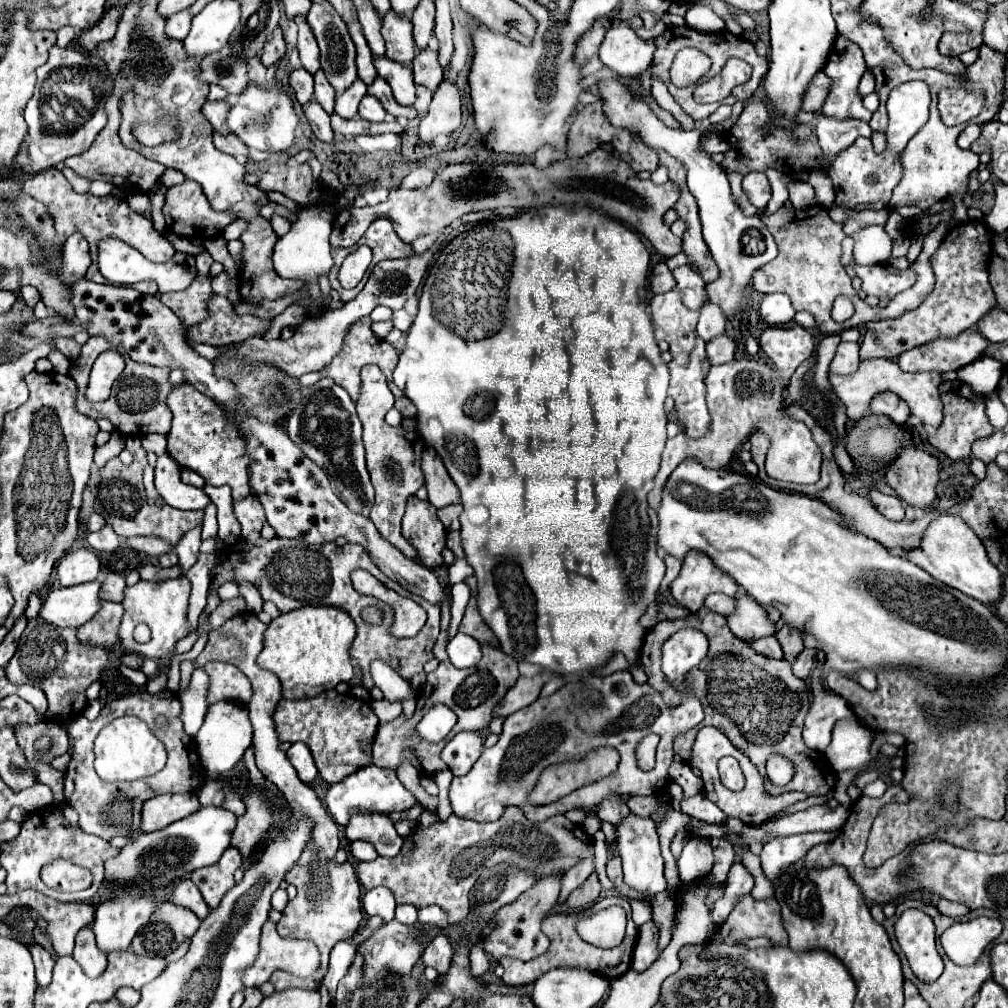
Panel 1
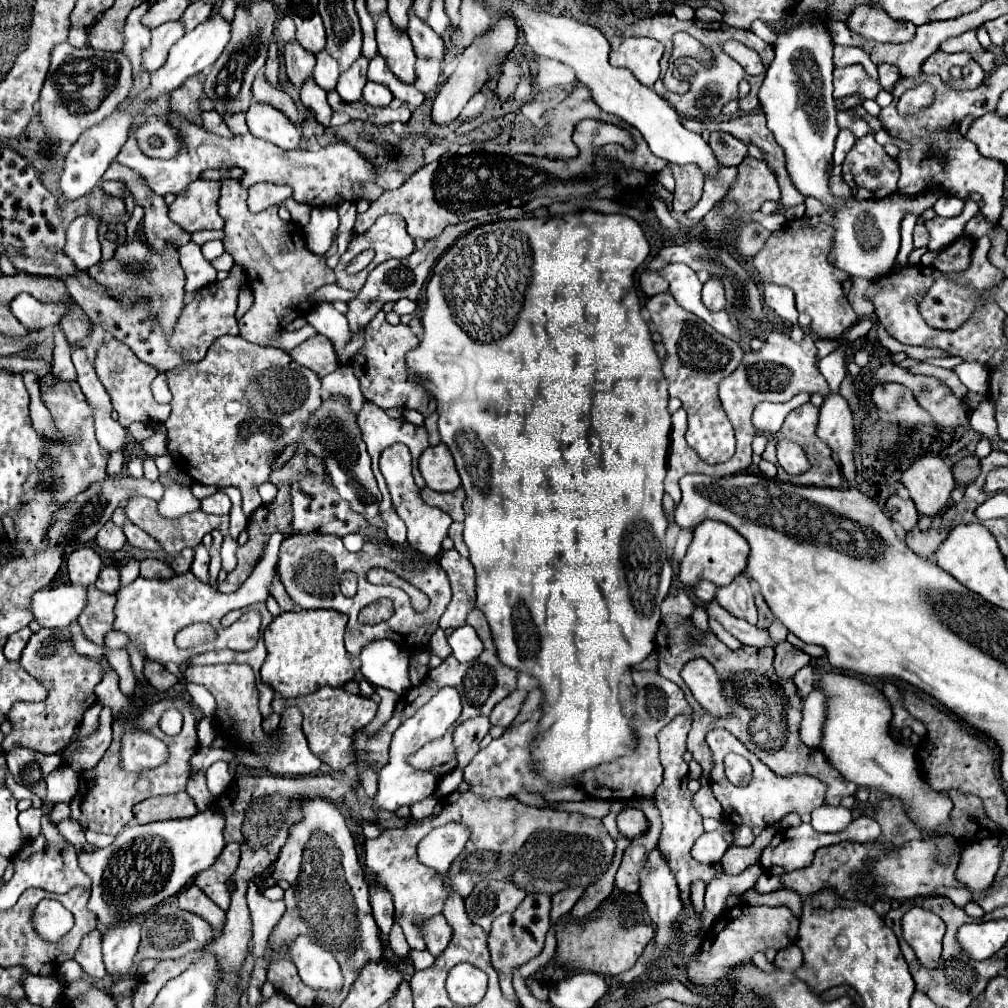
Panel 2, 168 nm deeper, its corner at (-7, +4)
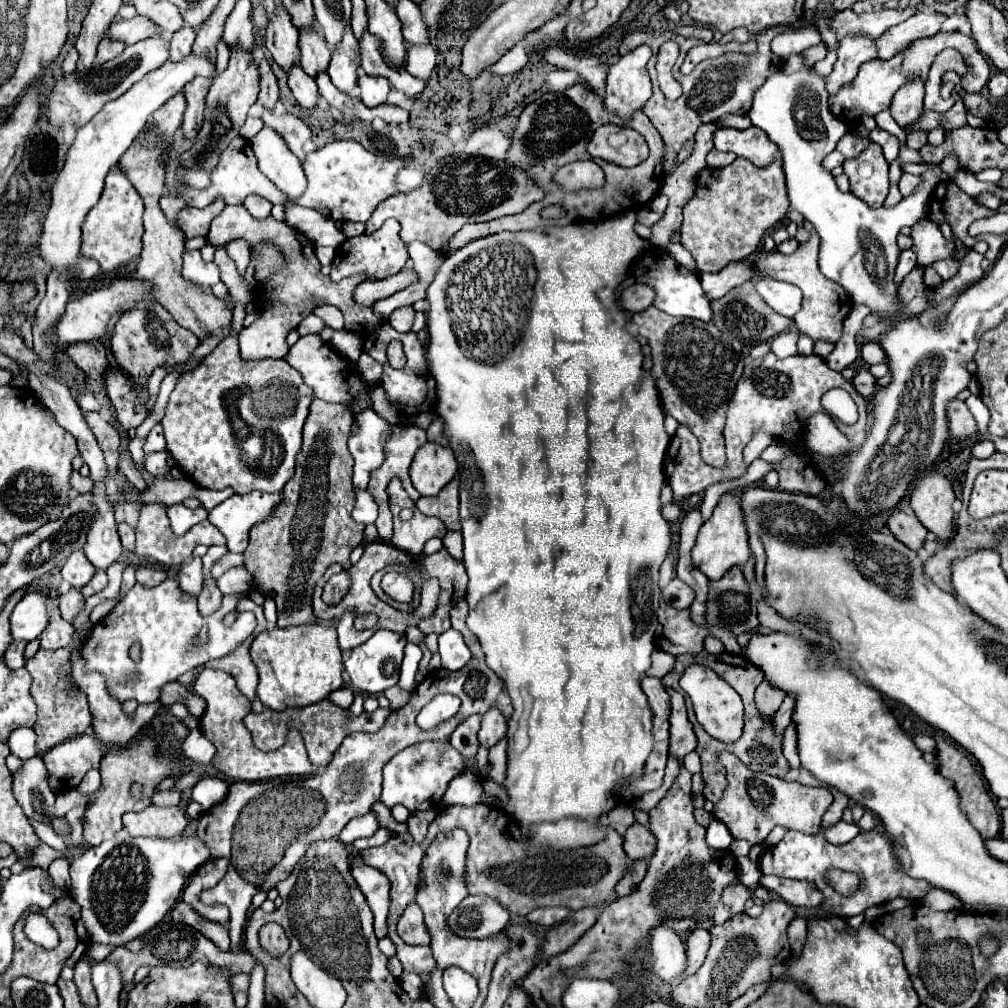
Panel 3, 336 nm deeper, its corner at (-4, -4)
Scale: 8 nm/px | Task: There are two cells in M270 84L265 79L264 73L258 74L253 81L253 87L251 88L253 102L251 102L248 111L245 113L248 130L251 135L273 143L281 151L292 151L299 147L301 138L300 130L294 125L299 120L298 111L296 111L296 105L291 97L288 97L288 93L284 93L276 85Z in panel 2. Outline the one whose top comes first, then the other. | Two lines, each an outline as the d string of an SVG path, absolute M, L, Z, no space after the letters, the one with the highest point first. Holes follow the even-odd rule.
M258 74L254 81L251 91L253 93L253 102L271 105L278 109L284 115L287 115L290 121L298 123L298 111L296 111L296 105L288 97L288 93L284 93L282 89L278 89L276 85L270 85L271 83L265 79L265 74Z
M251 102L245 113L249 133L273 143L281 151L292 151L300 144L300 130L287 115L271 105Z

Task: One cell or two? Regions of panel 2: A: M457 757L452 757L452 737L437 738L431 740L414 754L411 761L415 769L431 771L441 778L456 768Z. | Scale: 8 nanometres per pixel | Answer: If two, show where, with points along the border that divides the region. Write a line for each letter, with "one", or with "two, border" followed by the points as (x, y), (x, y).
A: one

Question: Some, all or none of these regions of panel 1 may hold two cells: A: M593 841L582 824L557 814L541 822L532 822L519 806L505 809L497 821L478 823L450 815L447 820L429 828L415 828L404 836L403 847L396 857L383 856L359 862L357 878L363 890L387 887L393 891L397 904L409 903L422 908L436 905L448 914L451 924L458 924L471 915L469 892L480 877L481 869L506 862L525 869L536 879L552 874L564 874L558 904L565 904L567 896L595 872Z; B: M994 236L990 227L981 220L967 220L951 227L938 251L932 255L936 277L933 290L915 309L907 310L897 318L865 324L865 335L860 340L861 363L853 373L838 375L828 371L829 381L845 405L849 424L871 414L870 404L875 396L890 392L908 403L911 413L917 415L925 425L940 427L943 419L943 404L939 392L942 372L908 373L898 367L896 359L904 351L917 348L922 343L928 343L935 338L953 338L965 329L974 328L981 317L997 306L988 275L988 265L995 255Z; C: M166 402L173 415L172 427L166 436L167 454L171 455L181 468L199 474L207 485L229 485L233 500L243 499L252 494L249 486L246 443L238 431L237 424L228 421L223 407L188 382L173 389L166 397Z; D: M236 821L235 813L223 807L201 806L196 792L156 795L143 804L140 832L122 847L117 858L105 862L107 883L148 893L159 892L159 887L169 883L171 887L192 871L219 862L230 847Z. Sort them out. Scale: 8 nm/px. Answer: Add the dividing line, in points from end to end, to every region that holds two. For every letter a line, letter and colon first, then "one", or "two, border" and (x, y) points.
A: two, border (592, 858), (582, 858), (564, 873)
B: two, border (861, 360), (874, 357), (895, 360)
C: one
D: two, border (202, 806), (191, 814), (163, 828), (151, 832), (140, 832)

